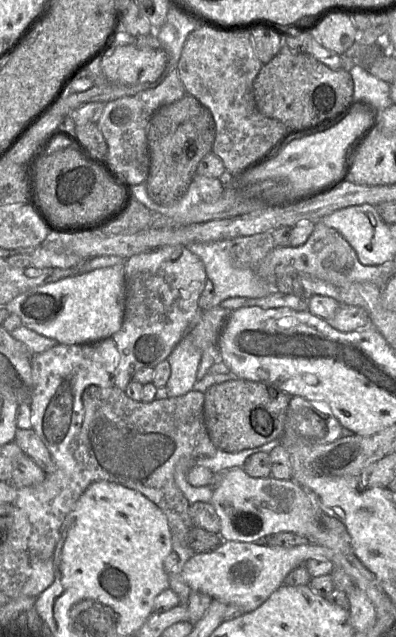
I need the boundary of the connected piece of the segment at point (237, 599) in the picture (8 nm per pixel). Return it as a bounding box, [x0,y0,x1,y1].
[181,541,334,613]

